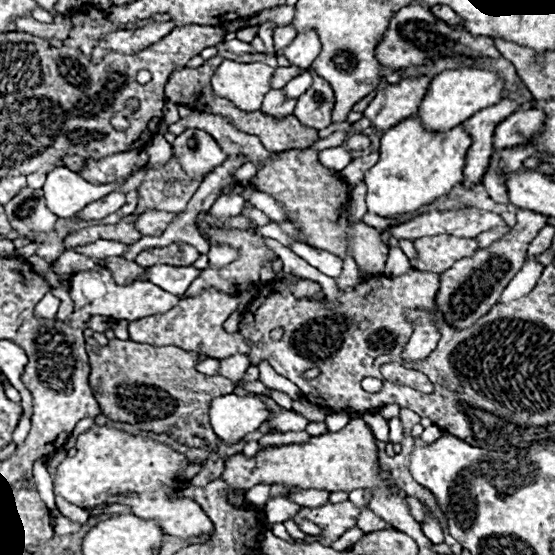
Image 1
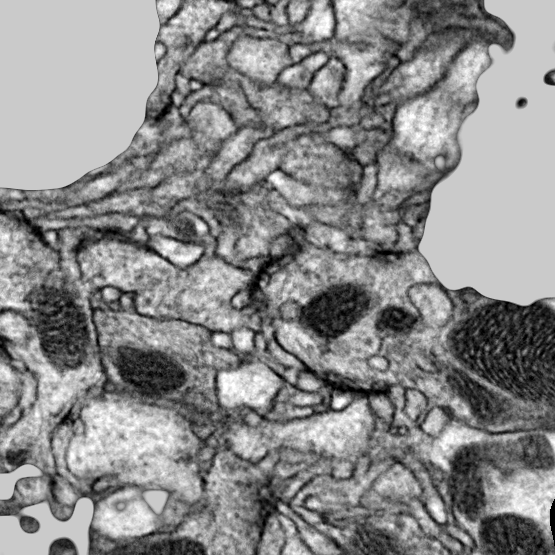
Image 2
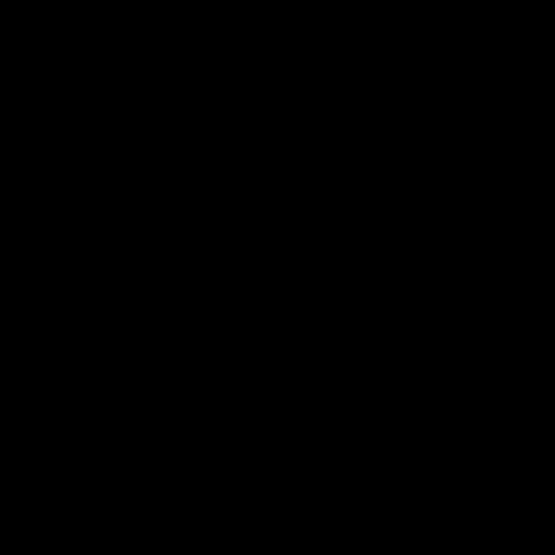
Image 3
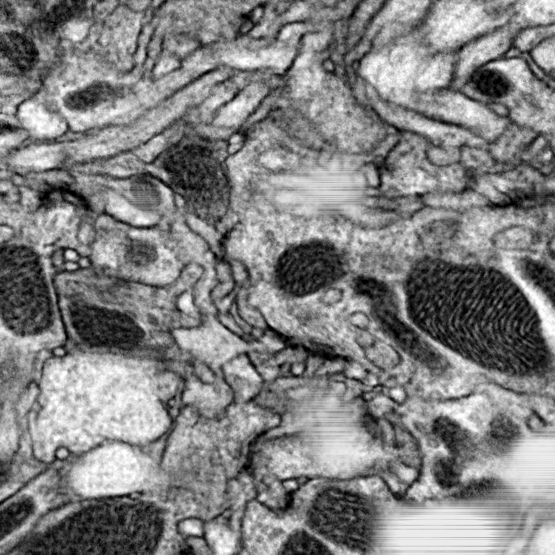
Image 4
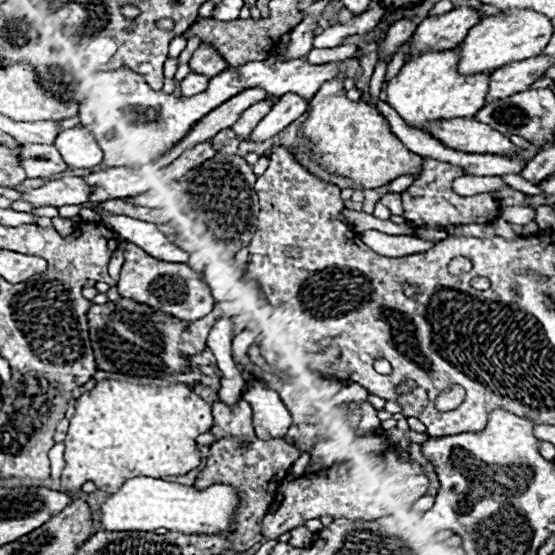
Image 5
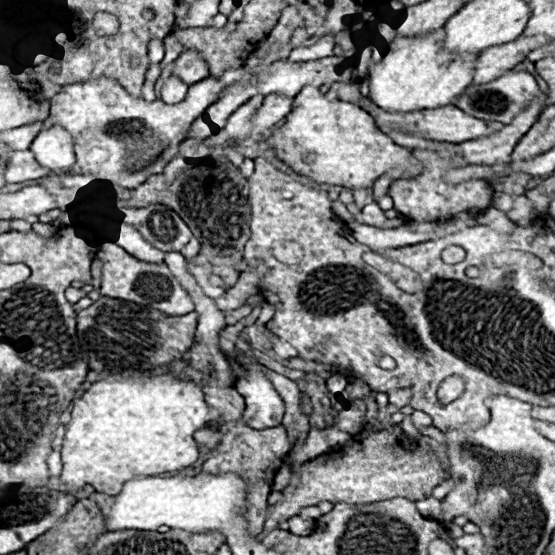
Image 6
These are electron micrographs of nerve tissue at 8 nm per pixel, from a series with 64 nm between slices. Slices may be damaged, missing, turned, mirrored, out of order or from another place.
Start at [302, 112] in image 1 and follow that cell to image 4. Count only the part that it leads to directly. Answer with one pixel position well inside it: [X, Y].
[290, 34]

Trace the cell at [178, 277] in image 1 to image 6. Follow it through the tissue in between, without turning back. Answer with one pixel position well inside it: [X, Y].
[140, 249]

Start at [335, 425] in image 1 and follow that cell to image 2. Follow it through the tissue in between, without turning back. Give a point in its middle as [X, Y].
[339, 399]

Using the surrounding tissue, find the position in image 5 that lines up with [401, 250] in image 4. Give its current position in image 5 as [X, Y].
[422, 279]

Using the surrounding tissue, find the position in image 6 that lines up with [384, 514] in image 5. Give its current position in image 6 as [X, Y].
[381, 499]

